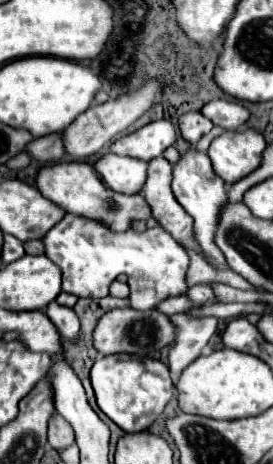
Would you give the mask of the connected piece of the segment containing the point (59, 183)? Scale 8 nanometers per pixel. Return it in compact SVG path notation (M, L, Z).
M60 162L60 164L48 164L48 166L40 168L36 174L36 188L48 200L62 206L66 212L106 222L116 232L128 230L132 226L132 220L136 220L136 218L146 220L150 216L150 208L148 208L146 200L142 198L142 194L126 196L126 194L118 194L118 192L110 190L102 182L98 172L94 170L94 166L86 164L86 162Z

